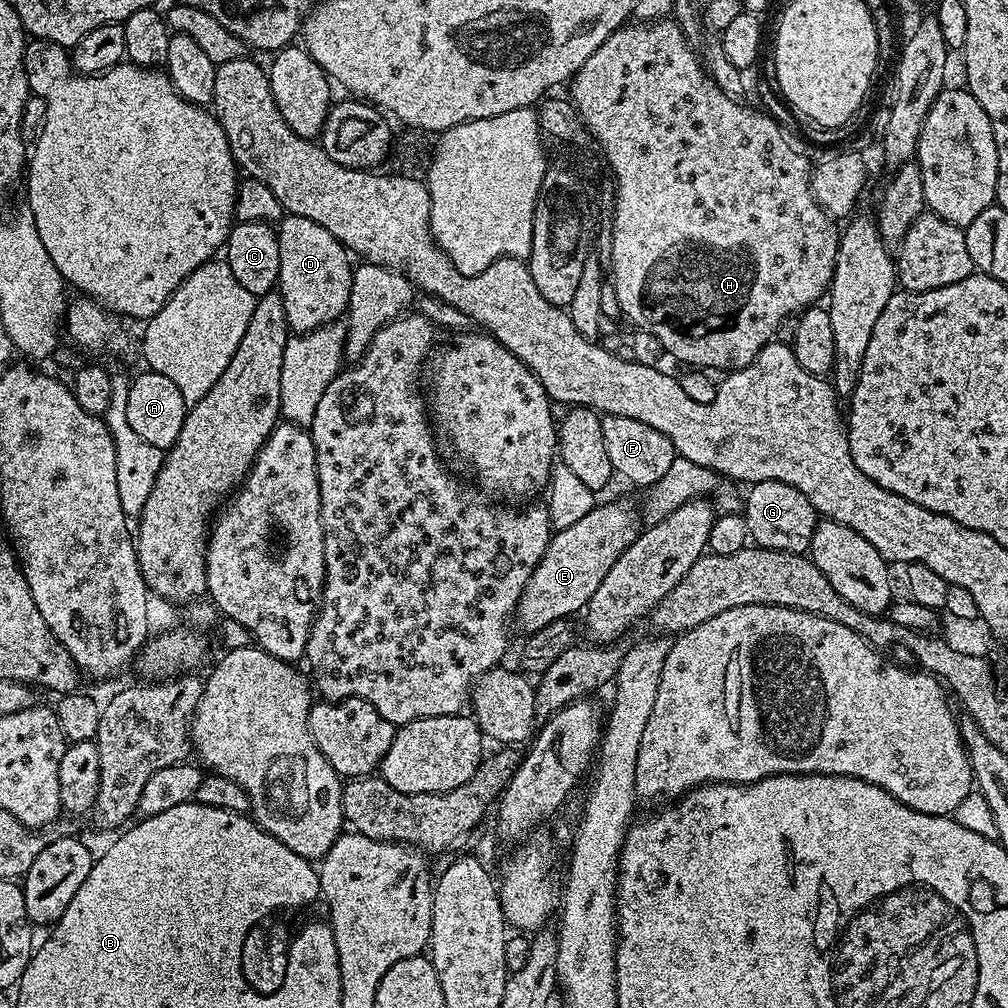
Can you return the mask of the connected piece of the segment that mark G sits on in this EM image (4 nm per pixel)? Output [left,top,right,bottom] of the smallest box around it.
[742,482,818,553]

